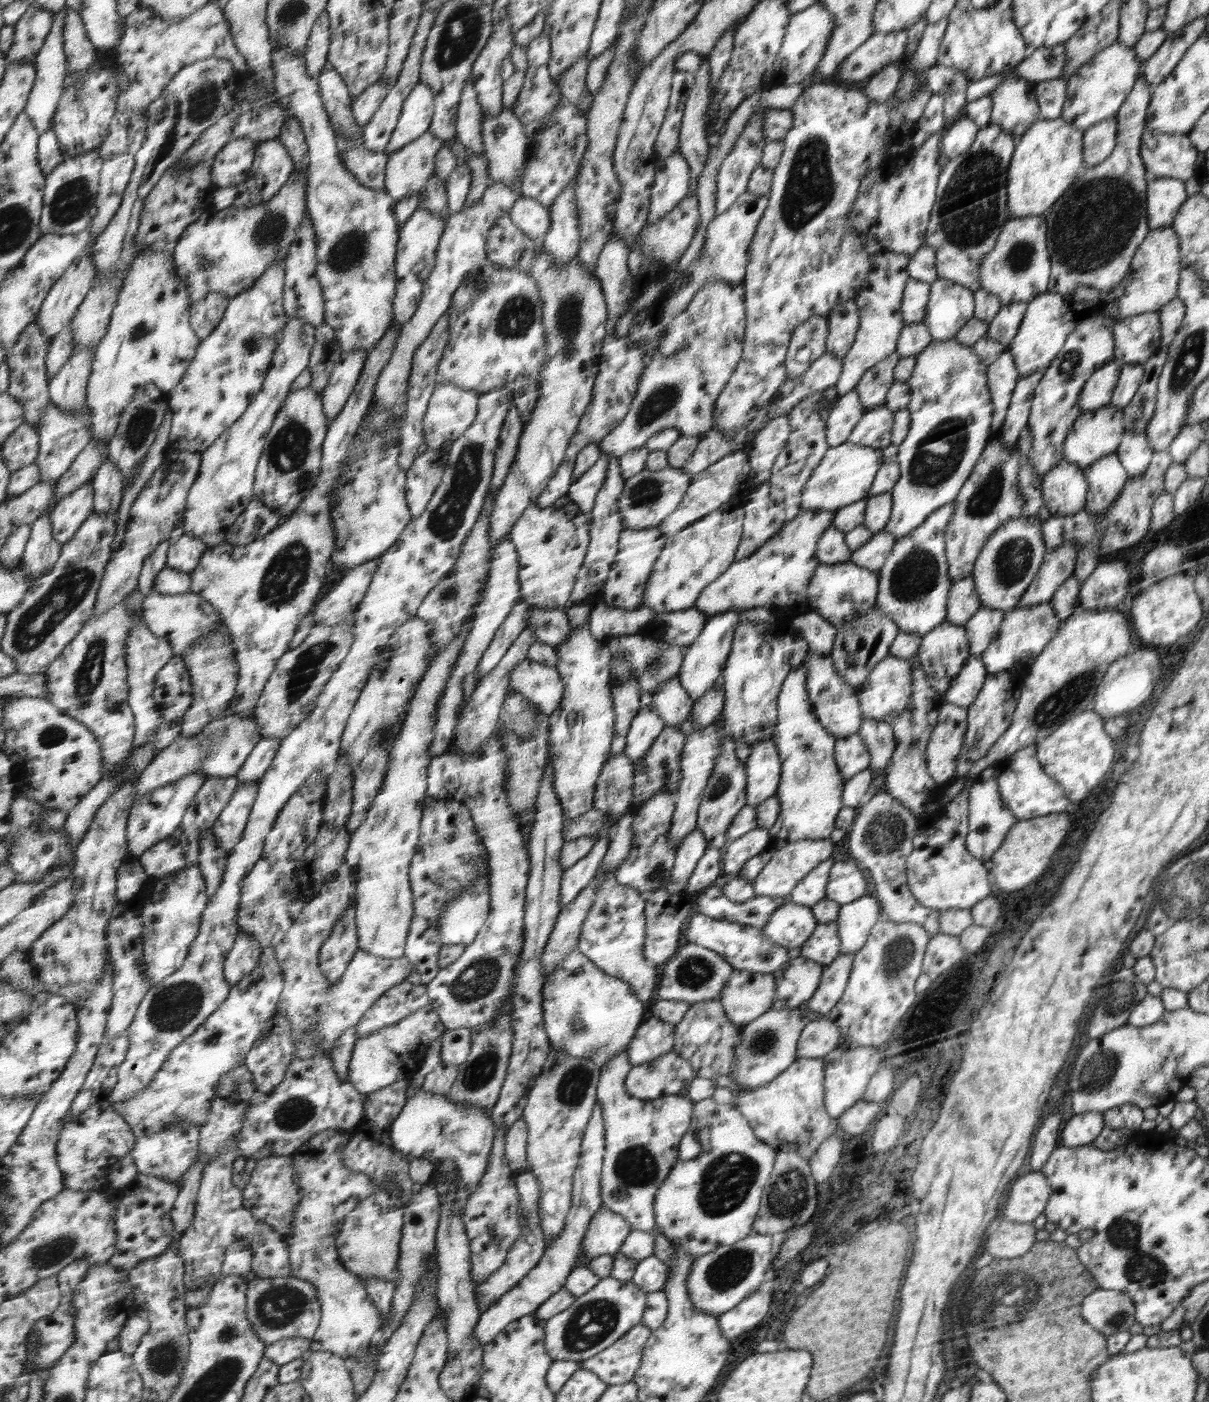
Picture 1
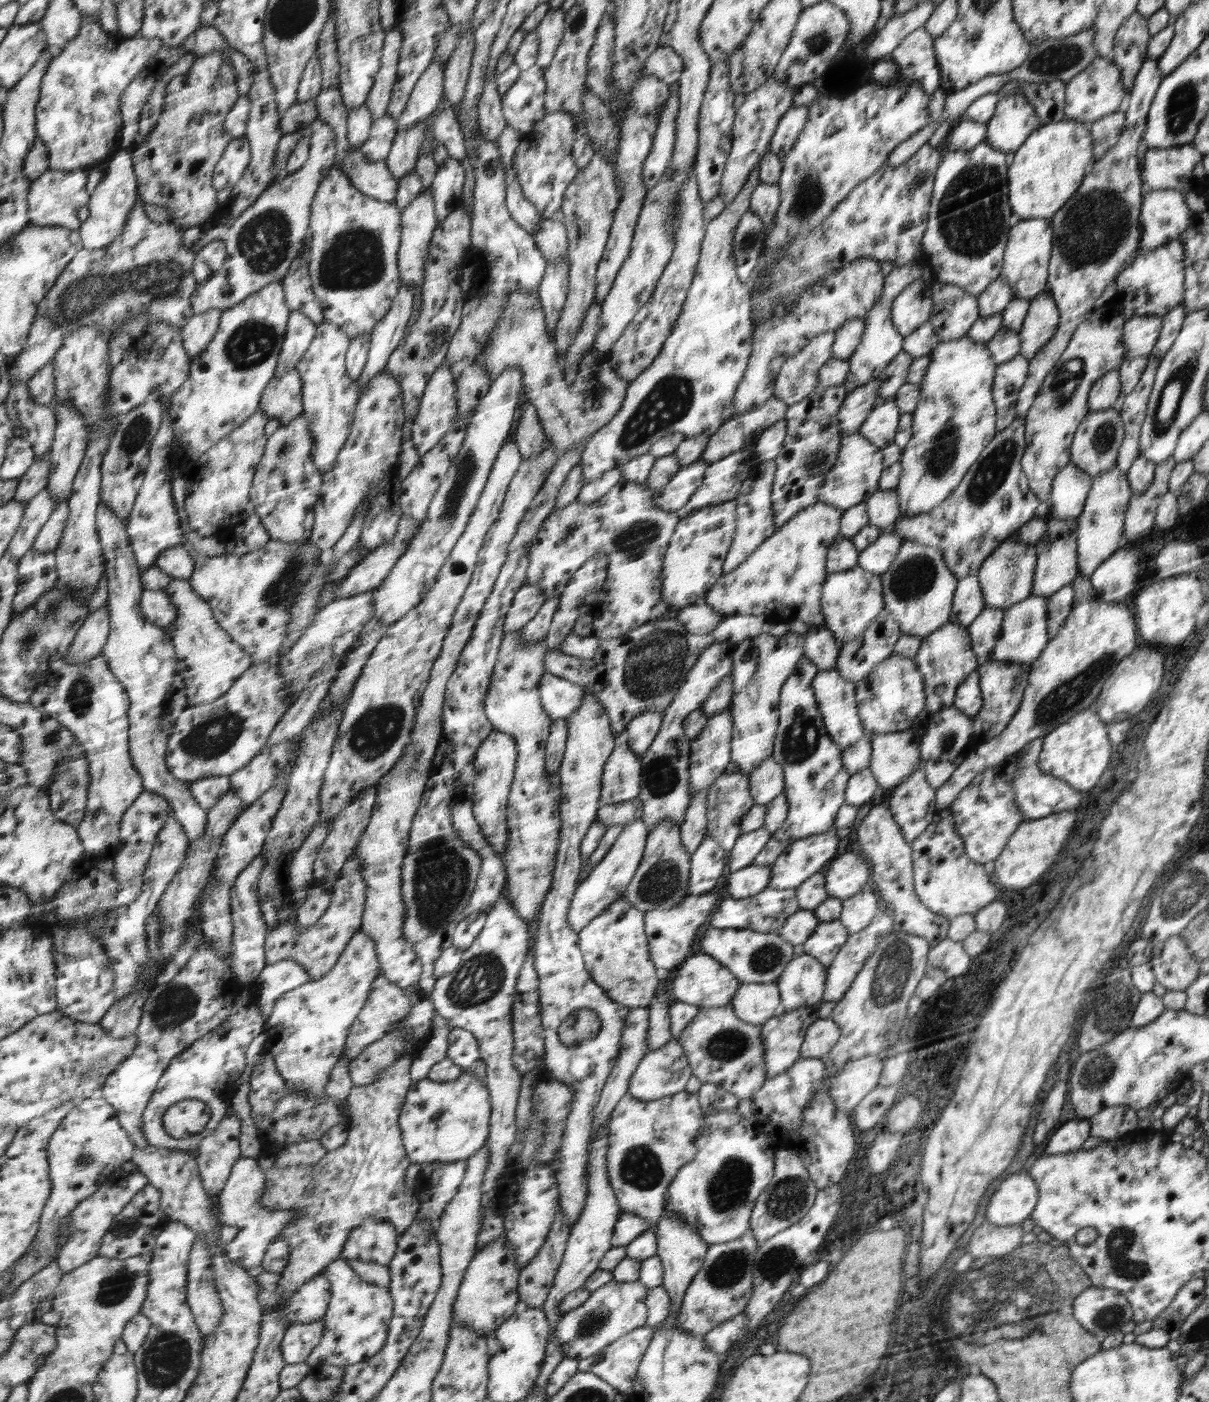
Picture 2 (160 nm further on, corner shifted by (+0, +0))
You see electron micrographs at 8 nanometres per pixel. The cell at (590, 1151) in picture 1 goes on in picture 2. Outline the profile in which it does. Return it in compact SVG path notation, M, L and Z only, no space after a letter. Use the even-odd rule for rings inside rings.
M646 1006L629 1007L628 1009L629 1011L621 1032L620 1050L617 1054L616 1062L613 1064L613 1067L609 1072L604 1088L601 1090L599 1102L596 1104L596 1108L594 1108L594 1121L592 1121L592 1127L590 1127L590 1140L588 1140L588 1148L586 1148L587 1166L586 1175L584 1175L584 1182L588 1182L588 1176L590 1176L589 1153L592 1142L594 1142L596 1138L600 1138L600 1132L607 1128L612 1111L614 1111L615 1107L619 1105L622 1098L629 1094L627 1090L630 1088L632 1075L638 1068L640 1061L643 1060L649 1051L647 1045L647 1032L650 1028L650 1008Z

